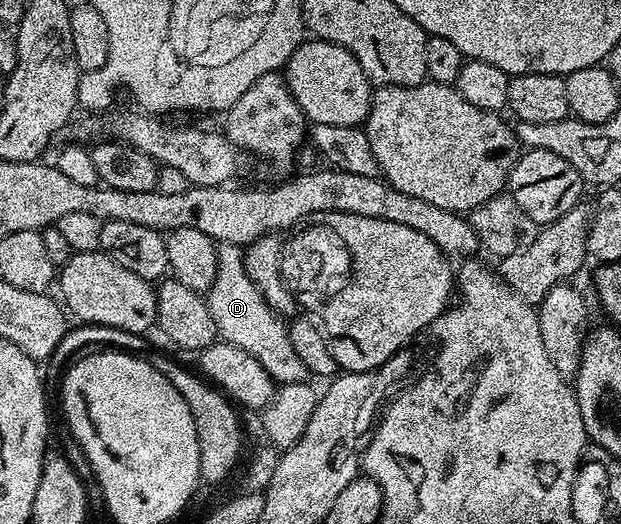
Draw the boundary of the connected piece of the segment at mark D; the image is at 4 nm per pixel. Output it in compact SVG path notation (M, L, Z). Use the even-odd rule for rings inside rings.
M223 243L218 250L217 275L206 293L209 312L217 327L217 336L225 343L236 345L251 353L264 366L277 384L303 382L308 375L306 366L290 342L289 330L279 325L277 314L267 305L266 299L248 277L245 250L231 243Z

